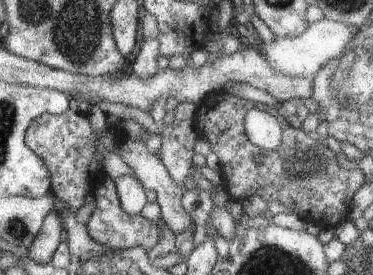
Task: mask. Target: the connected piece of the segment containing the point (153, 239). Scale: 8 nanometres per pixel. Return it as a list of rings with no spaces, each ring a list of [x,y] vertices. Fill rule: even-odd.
[[[107,177],[102,183],[99,183],[93,192],[95,208],[90,216],[88,231],[99,244],[109,248],[127,250],[133,247],[145,247],[148,251],[157,246],[162,237],[163,225],[160,222],[153,222],[146,219],[142,214],[130,215],[125,212],[122,202],[117,196],[117,187],[115,181]]]

